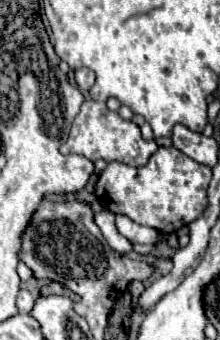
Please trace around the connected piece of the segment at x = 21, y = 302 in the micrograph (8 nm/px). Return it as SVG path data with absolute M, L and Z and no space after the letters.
M20 290L18 292L18 298L16 298L16 306L22 310L22 312L30 312L32 306L34 306L34 296L28 292L28 290Z

